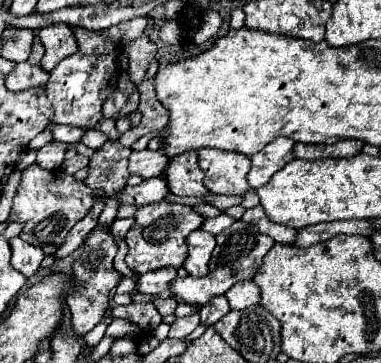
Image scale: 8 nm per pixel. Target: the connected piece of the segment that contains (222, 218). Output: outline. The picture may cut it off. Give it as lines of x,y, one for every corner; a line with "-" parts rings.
222,212
222,214
216,216
216,218
206,218
206,222
202,224
202,228
208,230
210,234
218,234
218,232
222,232
224,228
228,228
232,222
236,222
236,218
232,218
232,216
228,216
226,212

